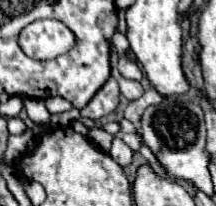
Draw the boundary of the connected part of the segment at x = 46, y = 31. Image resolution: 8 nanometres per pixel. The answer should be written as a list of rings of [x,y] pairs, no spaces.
[[[43,19],[29,23],[19,35],[19,47],[25,55],[37,61],[49,61],[73,47],[75,37],[73,33],[59,21]]]

